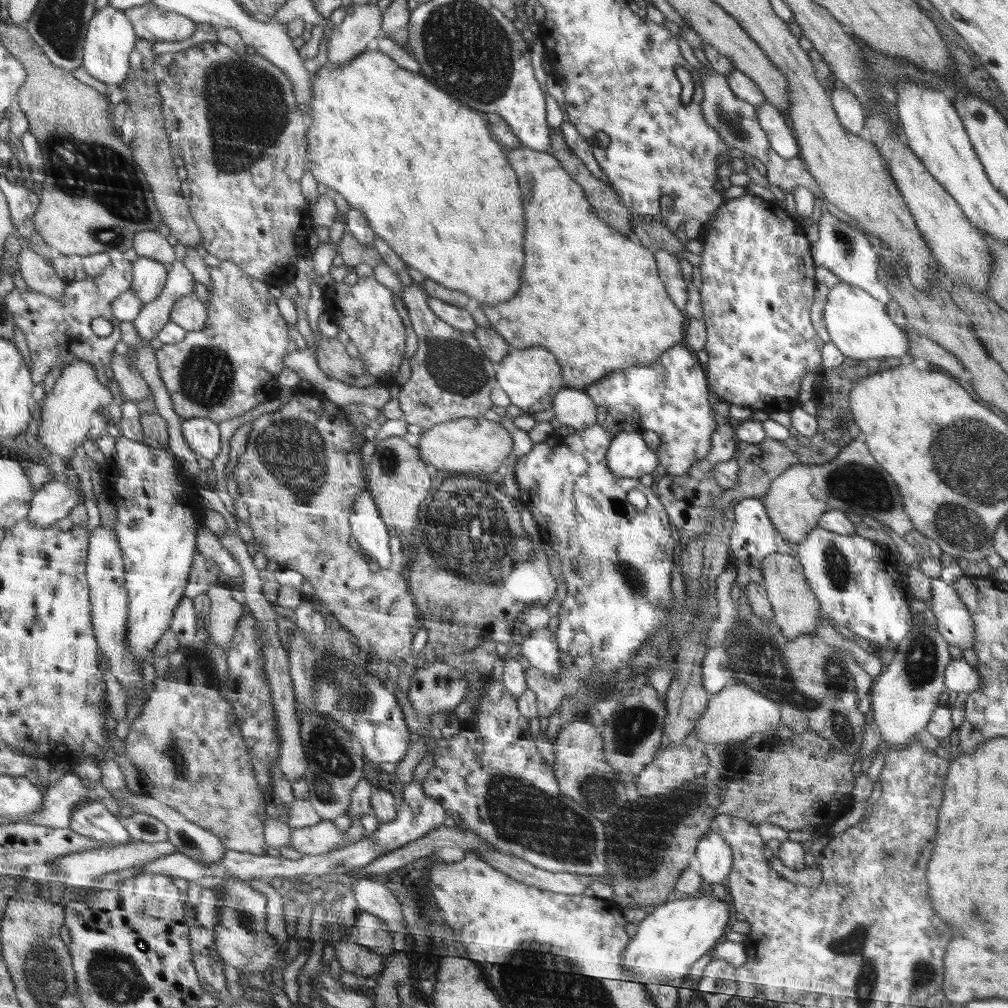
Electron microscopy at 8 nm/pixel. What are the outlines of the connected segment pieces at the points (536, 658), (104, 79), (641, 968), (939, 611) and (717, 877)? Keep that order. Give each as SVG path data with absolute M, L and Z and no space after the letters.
M548 628L534 630L522 644L522 654L531 666L544 674L561 678L563 667L560 664L560 650L555 642L555 634Z
M106 6L98 10L89 26L89 34L85 44L85 65L97 80L111 87L122 86L131 74L130 56L137 48L138 33L134 22L124 10L116 10L114 6Z
M679 895L674 900L666 901L658 906L654 906L654 911L648 913L640 923L636 924L636 935L632 936L630 943L626 945L626 951L622 951L622 962L624 968L634 976L636 981L642 984L658 983L679 986L684 976L688 977L690 966L710 948L718 942L720 934L724 934L724 928L728 926L728 908L726 899L722 900L718 896L712 895Z
M941 579L931 581L931 610L936 617L938 632L946 642L958 648L973 648L974 623L956 589Z
M710 830L697 844L699 875L708 884L720 884L730 874L733 854L722 835Z

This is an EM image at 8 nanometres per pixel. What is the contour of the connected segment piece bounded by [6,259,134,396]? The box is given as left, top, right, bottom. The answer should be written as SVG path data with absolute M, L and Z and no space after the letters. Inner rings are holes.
M122 259L113 260L102 276L88 276L85 280L67 282L64 300L56 300L29 287L25 292L14 288L6 296L6 302L15 314L17 326L27 338L34 363L34 382L44 382L46 374L61 362L70 364L86 360L98 366L106 366L109 370L108 388L114 396L122 394L123 391L111 371L113 355L119 346L123 346L121 322L114 316L113 306L120 296L133 288L133 284L134 263ZM96 318L105 318L114 324L109 337L98 336L94 332Z

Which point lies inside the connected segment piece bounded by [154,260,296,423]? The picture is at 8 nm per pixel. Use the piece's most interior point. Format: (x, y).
(215, 372)

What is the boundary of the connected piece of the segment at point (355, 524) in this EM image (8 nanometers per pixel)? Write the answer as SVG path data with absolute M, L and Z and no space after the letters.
M368 490L354 500L353 515L349 522L360 551L374 567L388 569L391 564L388 548L390 532Z

